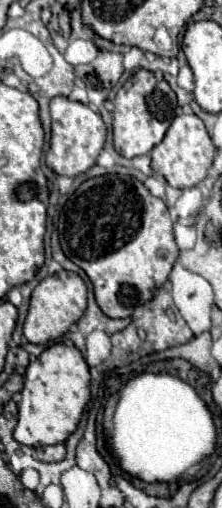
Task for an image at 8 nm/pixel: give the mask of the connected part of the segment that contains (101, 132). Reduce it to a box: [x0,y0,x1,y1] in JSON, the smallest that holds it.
[47,97,105,177]

